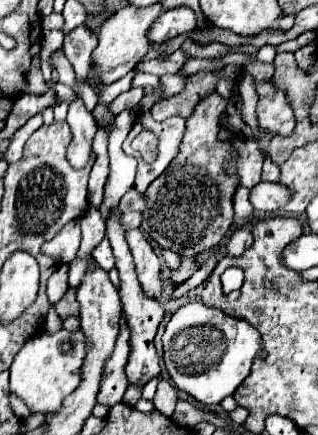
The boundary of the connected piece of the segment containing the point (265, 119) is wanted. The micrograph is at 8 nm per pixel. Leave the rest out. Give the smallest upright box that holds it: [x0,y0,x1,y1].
[256,81,294,133]

